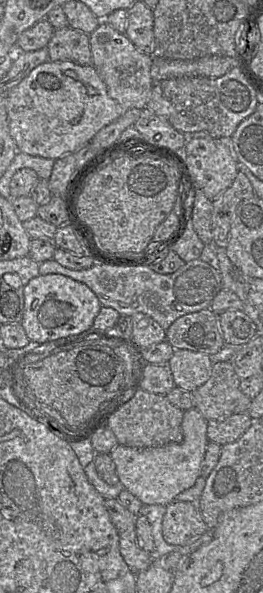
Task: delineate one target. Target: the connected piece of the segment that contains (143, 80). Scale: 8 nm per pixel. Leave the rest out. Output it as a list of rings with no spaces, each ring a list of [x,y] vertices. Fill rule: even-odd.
[[[103,20],[89,35],[89,40],[92,65],[105,83],[108,95],[125,110],[146,108],[154,84],[150,75],[153,57],[139,51],[124,33]]]

